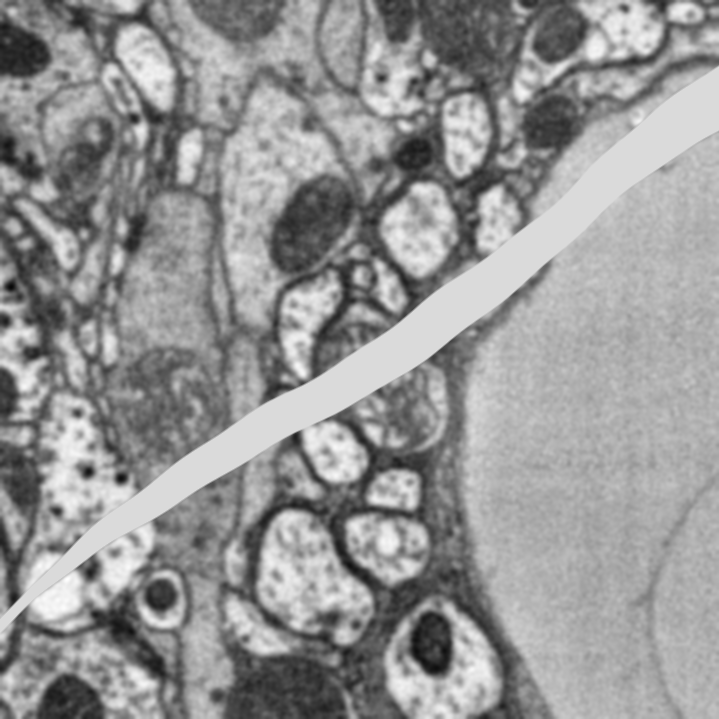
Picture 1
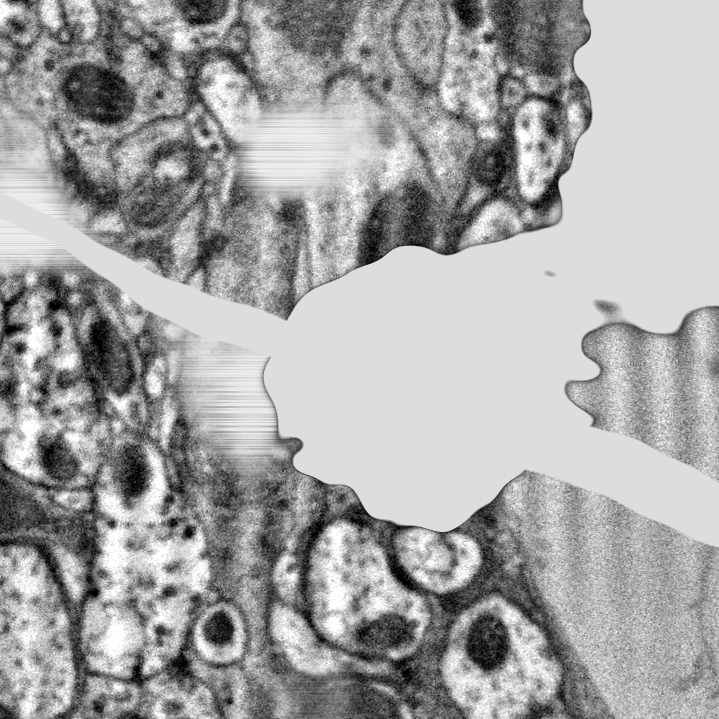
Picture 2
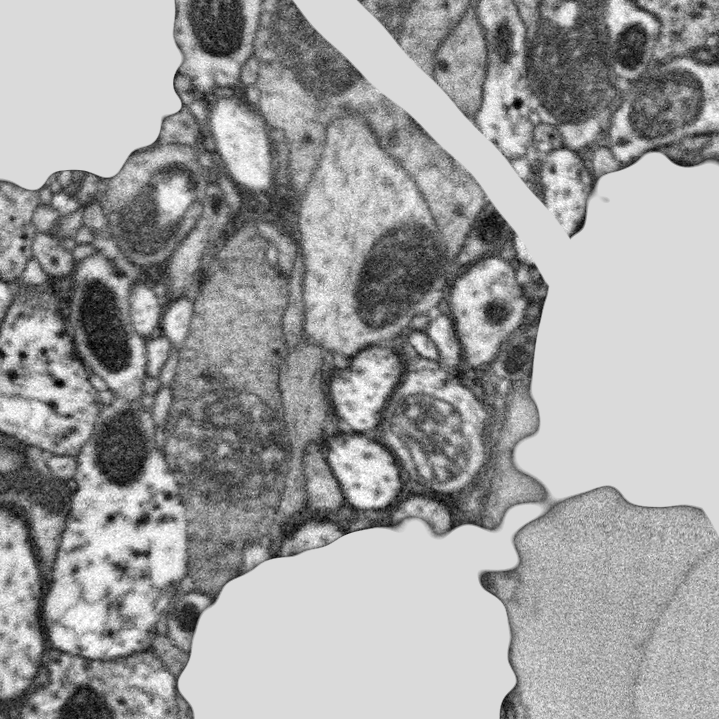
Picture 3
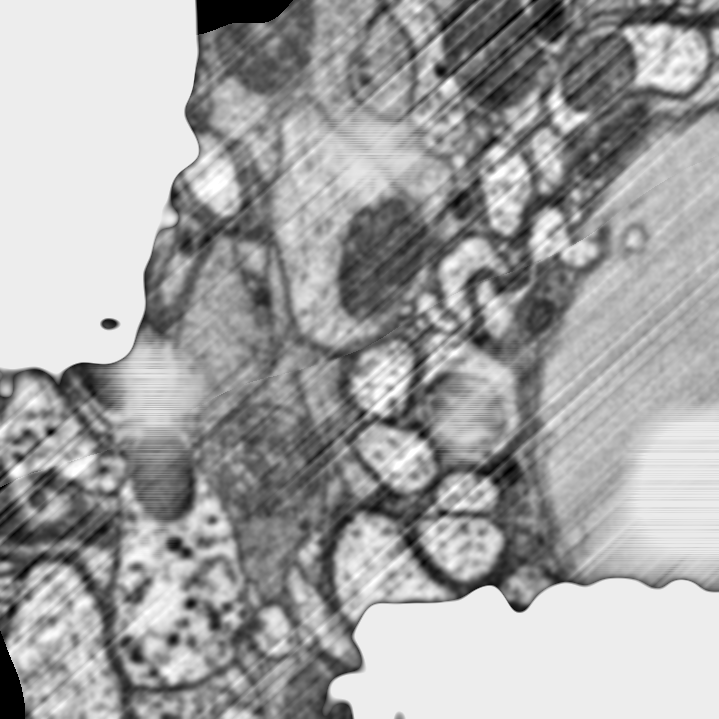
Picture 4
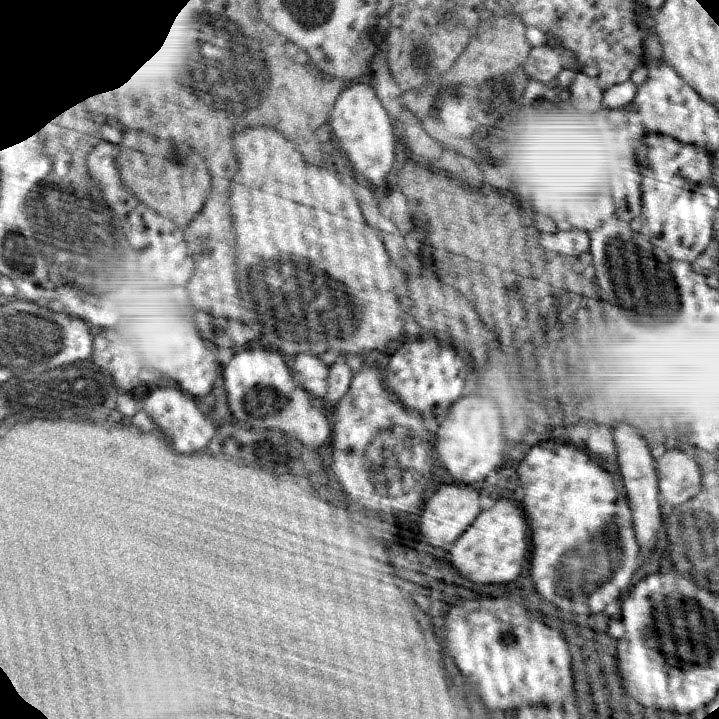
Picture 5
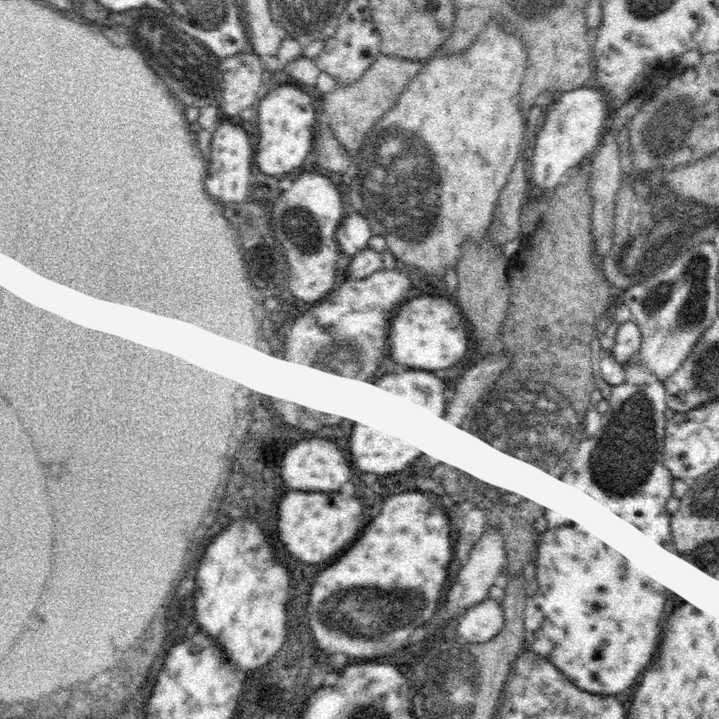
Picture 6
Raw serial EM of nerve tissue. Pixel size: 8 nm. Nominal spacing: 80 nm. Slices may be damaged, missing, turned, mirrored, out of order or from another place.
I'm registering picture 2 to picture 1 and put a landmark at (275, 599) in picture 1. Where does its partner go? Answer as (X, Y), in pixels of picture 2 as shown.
(327, 619)

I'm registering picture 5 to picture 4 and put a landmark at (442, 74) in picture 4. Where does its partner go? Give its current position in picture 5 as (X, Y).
(135, 227)

